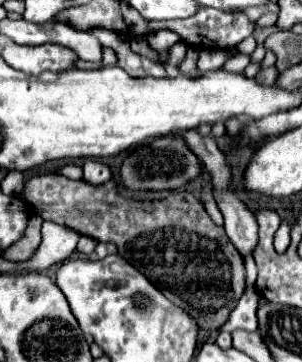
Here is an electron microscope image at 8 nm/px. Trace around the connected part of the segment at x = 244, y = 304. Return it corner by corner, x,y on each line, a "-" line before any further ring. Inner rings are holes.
245,257
245,271
247,271
247,287
245,293
241,295
241,299
237,301
235,309
229,313
229,319
213,331
207,339
207,343
214,343
217,335
221,331
231,331
231,329
247,329
247,331
257,331
257,317
255,317
255,309
257,309
257,301
259,295
255,291
255,277
257,277
257,269
251,257

